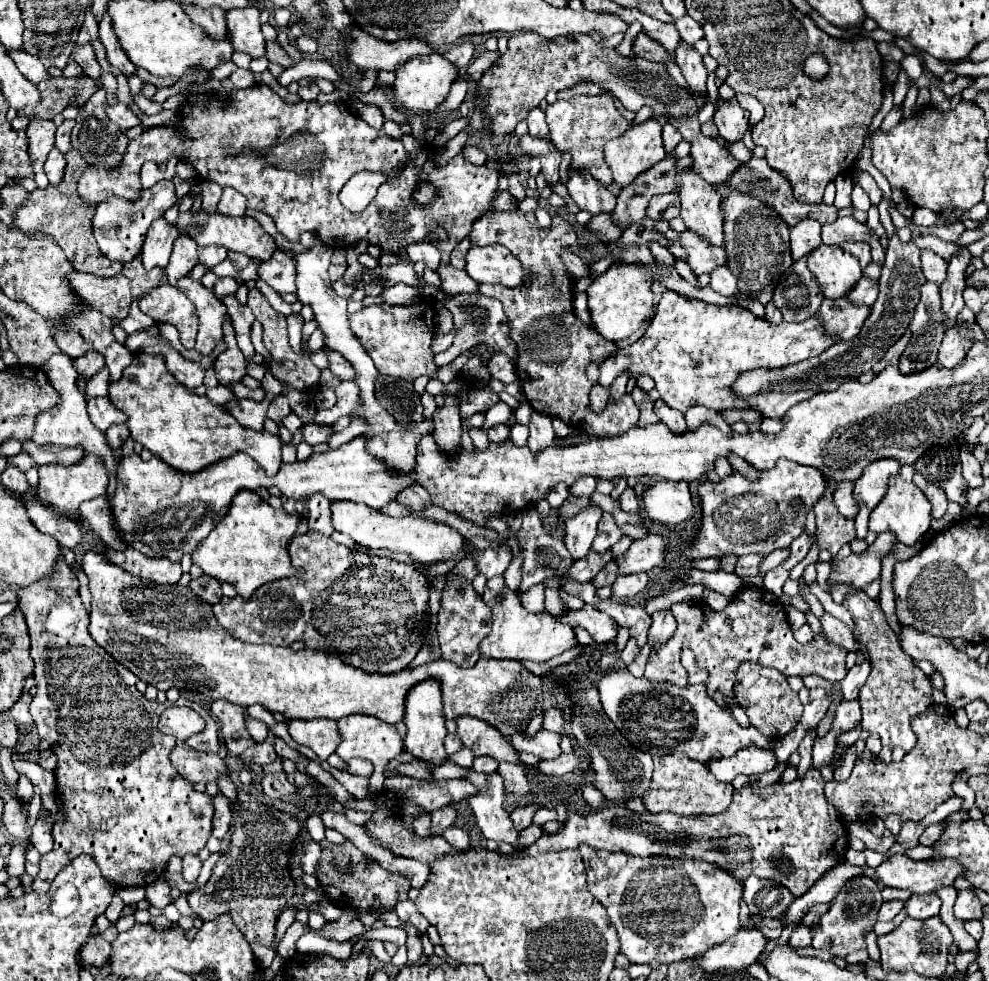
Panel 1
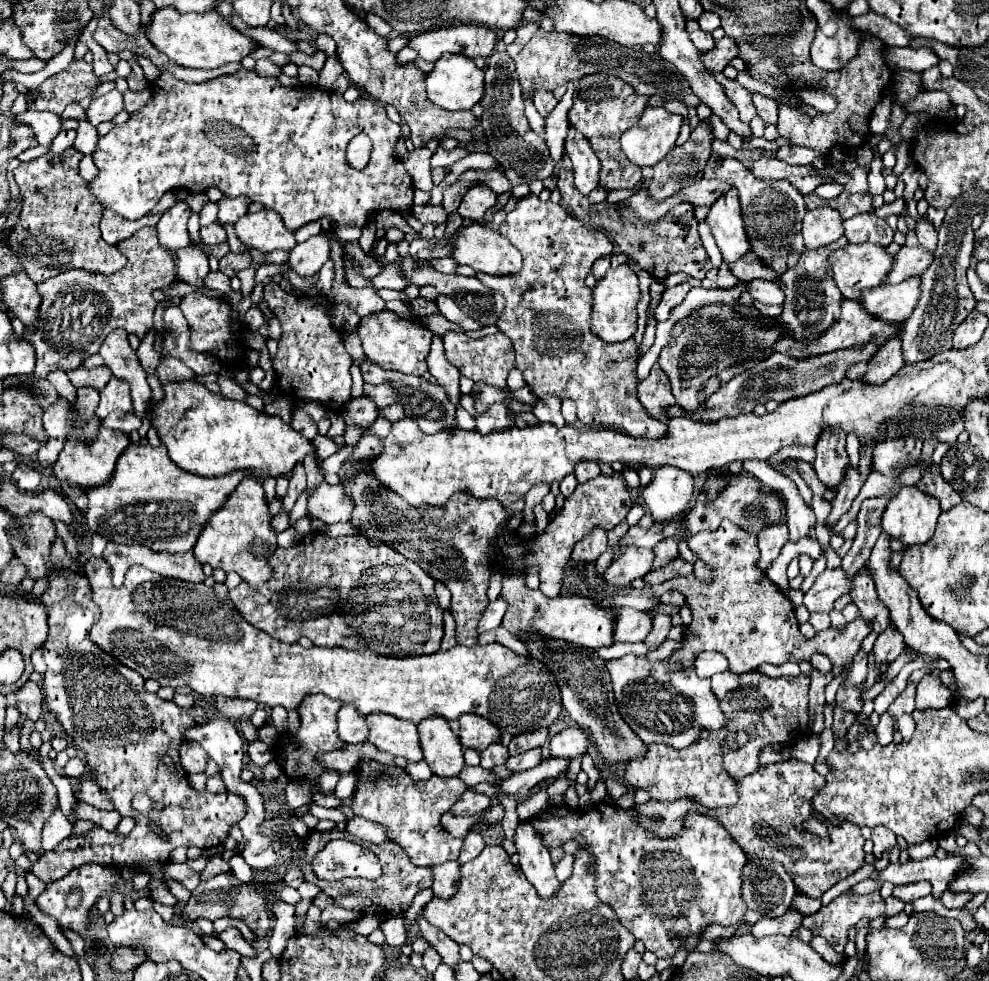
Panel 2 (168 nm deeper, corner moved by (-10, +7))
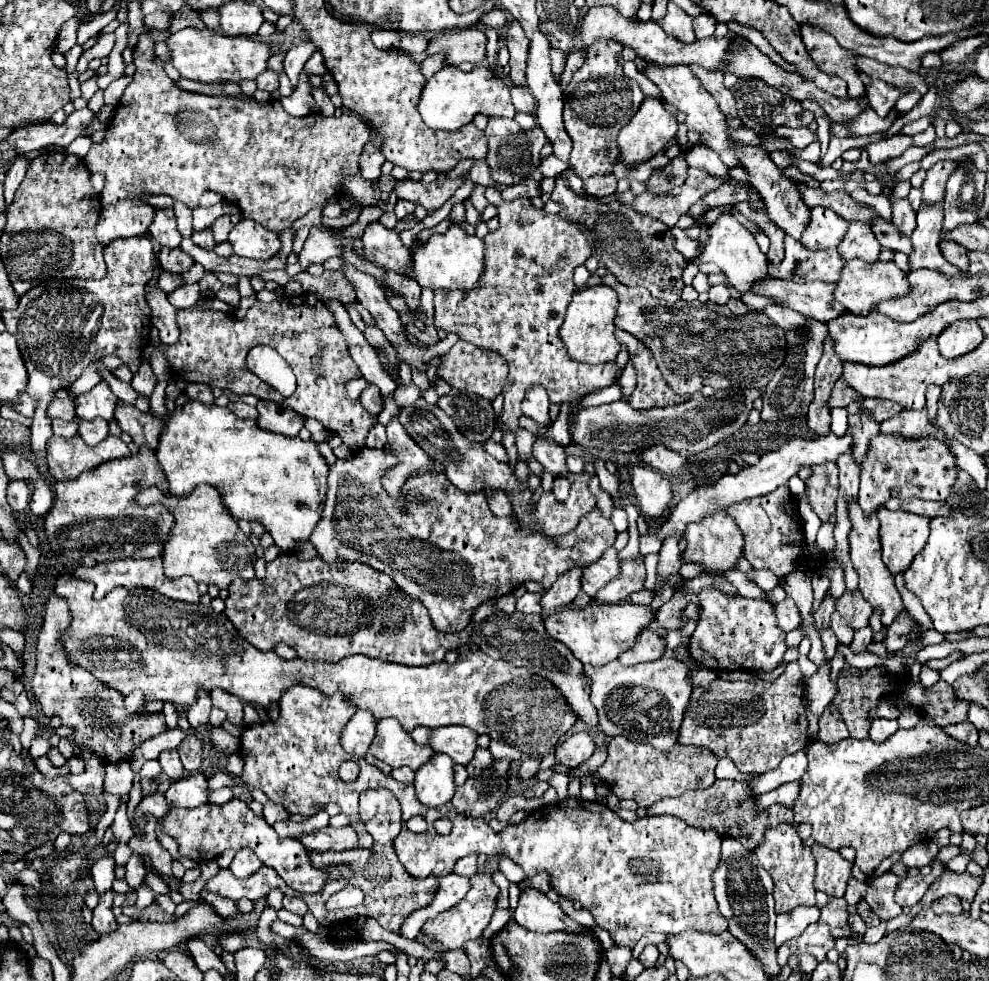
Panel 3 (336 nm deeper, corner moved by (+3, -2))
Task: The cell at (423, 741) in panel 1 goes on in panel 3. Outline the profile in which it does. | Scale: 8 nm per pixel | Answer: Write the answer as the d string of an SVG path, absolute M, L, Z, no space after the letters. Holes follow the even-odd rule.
M433 753L433 757L419 767L415 773L415 791L421 803L427 807L439 807L451 801L455 793L451 765L453 761L449 755Z

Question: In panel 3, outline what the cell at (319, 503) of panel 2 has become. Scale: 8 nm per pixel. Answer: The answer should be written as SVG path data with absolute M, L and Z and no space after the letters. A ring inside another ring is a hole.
M189 401L187 405L175 407L175 411L169 413L155 455L165 471L169 491L173 491L173 495L187 495L199 483L215 485L221 491L223 503L231 515L249 521L259 519L283 553L293 551L299 541L309 539L311 531L321 519L329 467L317 451L315 441L301 441L299 437L285 437L279 433L263 431L255 421L239 419L225 407L207 407L199 401Z

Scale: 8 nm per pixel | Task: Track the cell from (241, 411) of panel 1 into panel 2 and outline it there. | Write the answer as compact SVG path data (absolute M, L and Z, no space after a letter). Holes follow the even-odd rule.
M218 374L218 386L220 386L220 394L224 398L230 398L230 400L240 400L244 402L246 400L246 392L230 378L224 378L222 374Z

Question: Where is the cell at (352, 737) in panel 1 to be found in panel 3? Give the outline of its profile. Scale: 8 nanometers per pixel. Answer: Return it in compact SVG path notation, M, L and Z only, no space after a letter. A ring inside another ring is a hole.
M397 719L377 721L377 733L369 747L369 753L391 767L411 767L417 771L433 753L429 745L417 745L409 733L401 729Z

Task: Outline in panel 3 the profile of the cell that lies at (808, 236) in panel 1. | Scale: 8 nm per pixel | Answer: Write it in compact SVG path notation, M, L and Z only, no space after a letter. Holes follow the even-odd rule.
M815 207L811 209L809 223L803 229L801 243L803 247L811 251L833 249L843 239L847 227L849 227L849 221L841 219L835 211L825 209L825 207Z

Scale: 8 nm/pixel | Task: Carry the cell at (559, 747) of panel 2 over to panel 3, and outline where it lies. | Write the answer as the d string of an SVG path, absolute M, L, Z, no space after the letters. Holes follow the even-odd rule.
M573 733L555 749L555 763L565 767L577 767L587 761L595 751L595 743L589 733Z

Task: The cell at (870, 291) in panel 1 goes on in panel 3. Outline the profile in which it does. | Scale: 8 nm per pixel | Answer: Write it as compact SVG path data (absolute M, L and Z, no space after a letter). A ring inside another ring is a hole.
M921 205L917 211L917 229L911 235L913 253L909 255L909 271L931 269L943 275L963 275L955 265L949 265L939 251L939 229L943 223L943 205Z

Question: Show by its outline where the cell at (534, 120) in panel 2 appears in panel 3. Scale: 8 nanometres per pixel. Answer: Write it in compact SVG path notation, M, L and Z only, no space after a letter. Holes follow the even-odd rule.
M453 65L443 67L425 83L417 107L419 107L419 113L427 127L445 129L445 131L455 131L455 129L463 127L477 113L499 115L499 117L515 117L515 113L517 113L511 103L509 87L501 79L495 79L493 71L483 65L477 65L469 73L463 73Z

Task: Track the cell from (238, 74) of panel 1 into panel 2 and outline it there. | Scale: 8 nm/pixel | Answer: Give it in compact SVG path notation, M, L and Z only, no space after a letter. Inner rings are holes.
M256 60L256 74L260 76L280 76L282 68L272 60Z

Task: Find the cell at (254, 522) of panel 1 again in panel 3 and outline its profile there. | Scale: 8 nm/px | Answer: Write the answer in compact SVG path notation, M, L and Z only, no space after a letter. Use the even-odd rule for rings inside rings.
M199 485L191 495L171 495L157 487L141 491L137 497L139 505L163 503L173 515L175 525L163 549L165 575L169 579L177 579L181 575L191 575L197 583L217 585L219 589L227 589L231 583L231 573L241 577L243 581L255 577L255 547L249 537L239 529L237 519L223 507L223 495L215 491L211 485Z

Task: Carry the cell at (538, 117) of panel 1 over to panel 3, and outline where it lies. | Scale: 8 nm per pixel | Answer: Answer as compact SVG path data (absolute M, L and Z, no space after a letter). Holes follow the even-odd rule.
M513 89L511 97L513 97L513 105L515 105L515 109L519 113L527 113L527 115L535 113L535 99L533 99L533 95L529 95L523 89Z

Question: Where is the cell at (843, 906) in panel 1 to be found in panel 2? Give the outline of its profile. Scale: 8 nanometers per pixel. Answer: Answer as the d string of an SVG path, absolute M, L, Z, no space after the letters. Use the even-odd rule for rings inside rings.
M842 894L832 900L828 906L822 906L810 920L804 918L804 926L812 930L812 934L822 936L828 944L842 954L848 942L848 930L856 926L862 918L878 918L884 914L884 900L880 894L860 896L860 894Z

